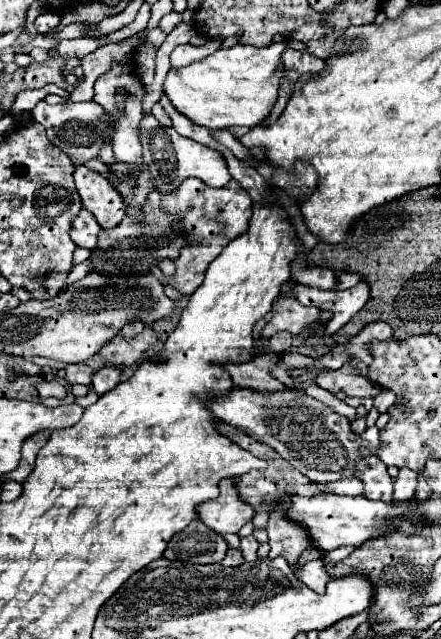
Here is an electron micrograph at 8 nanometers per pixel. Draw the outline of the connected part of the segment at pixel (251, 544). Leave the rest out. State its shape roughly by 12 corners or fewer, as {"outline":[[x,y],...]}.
{"outline":[[255,536],[241,538],[245,562],[257,560]]}

